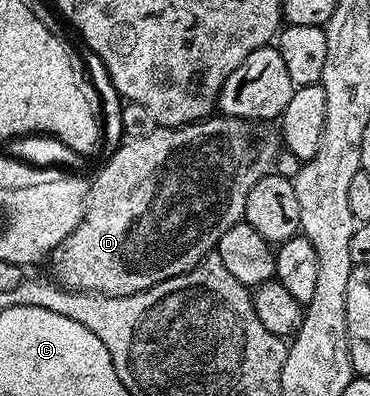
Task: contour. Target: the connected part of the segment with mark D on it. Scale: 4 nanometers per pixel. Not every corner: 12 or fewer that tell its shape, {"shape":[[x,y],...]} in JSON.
{"shape":[[267,121],[127,139],[50,256],[73,291],[196,267],[272,174]]}

